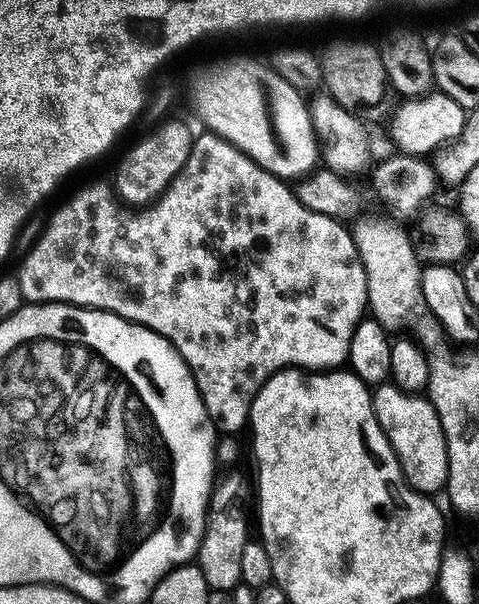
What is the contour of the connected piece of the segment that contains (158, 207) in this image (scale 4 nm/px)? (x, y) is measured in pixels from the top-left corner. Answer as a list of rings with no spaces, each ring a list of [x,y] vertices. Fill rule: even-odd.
[[[202,132],[202,135],[199,133],[195,137],[190,159],[184,164],[184,168],[166,185],[165,192],[145,208],[123,208],[115,191],[109,185],[106,186],[86,186],[83,190],[76,191],[47,220],[42,235],[27,252],[22,267],[16,270],[20,292],[27,303],[67,302],[69,306],[107,310],[110,314],[127,318],[130,322],[138,322],[164,336],[178,349],[178,354],[188,364],[204,400],[204,408],[214,422],[214,429],[222,434],[237,435],[238,429],[247,425],[254,397],[277,370],[338,368],[349,359],[352,332],[356,332],[359,322],[368,310],[368,280],[364,276],[364,264],[360,264],[360,256],[356,252],[353,233],[347,227],[345,230],[338,223],[337,217],[304,208],[294,195],[293,189],[283,179],[260,168],[260,164],[237,150],[228,140],[209,132]]]

